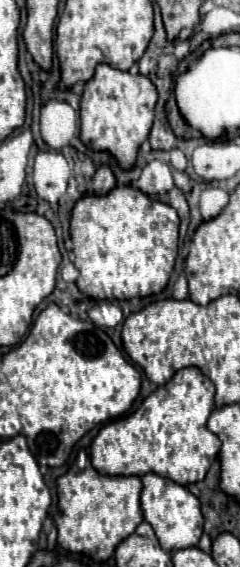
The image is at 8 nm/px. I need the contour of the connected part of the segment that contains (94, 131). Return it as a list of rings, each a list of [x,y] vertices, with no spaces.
[[[98,64],[94,78],[86,82],[80,100],[80,140],[90,150],[110,152],[122,170],[132,170],[140,144],[150,134],[156,100],[158,92],[146,76]]]

